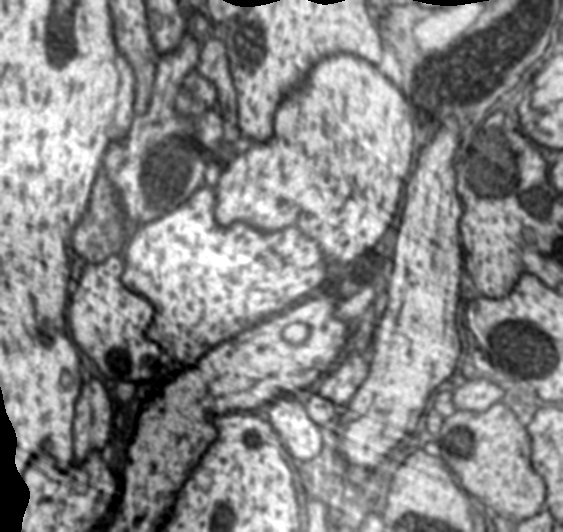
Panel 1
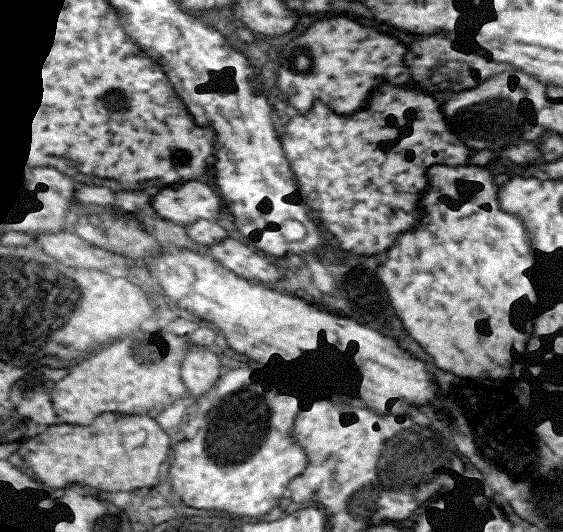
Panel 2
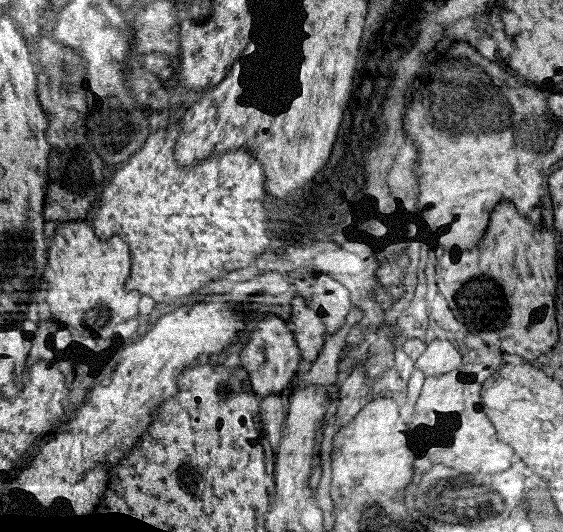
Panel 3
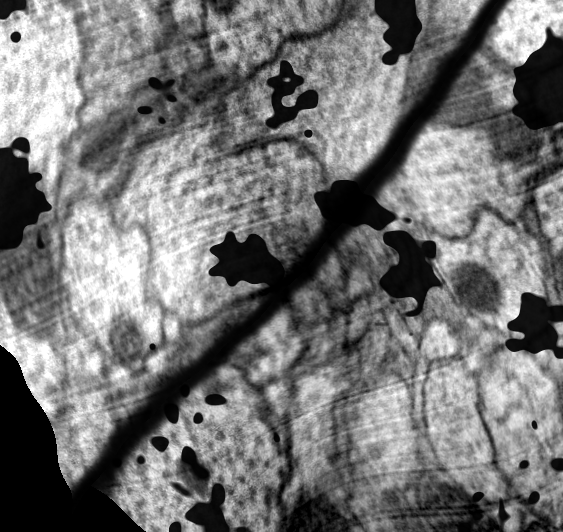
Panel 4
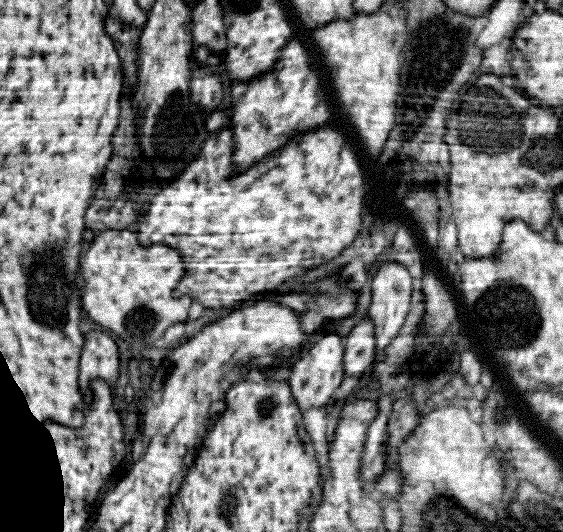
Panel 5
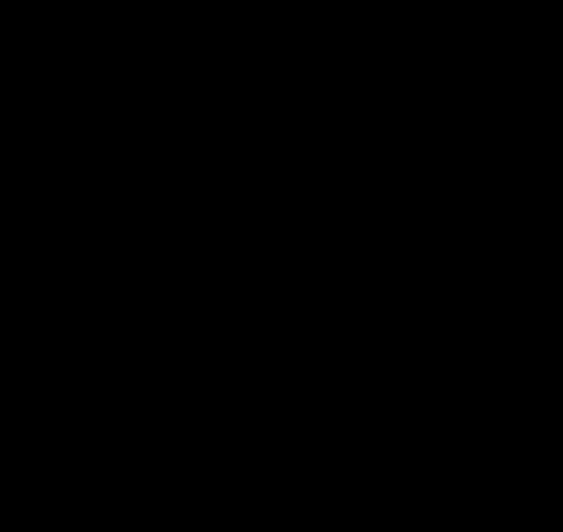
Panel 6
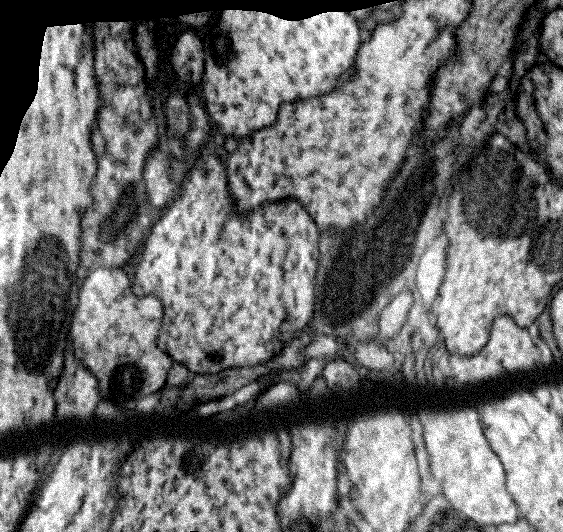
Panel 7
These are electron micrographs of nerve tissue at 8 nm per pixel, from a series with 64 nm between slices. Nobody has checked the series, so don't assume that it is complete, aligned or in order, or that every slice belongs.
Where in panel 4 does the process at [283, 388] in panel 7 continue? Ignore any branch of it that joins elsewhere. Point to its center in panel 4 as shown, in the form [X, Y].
[262, 342]

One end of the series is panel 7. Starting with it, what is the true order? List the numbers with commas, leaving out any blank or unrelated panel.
7, 4, 3, 5, 2, 1

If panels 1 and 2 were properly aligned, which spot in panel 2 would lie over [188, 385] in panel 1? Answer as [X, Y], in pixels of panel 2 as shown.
[256, 123]

